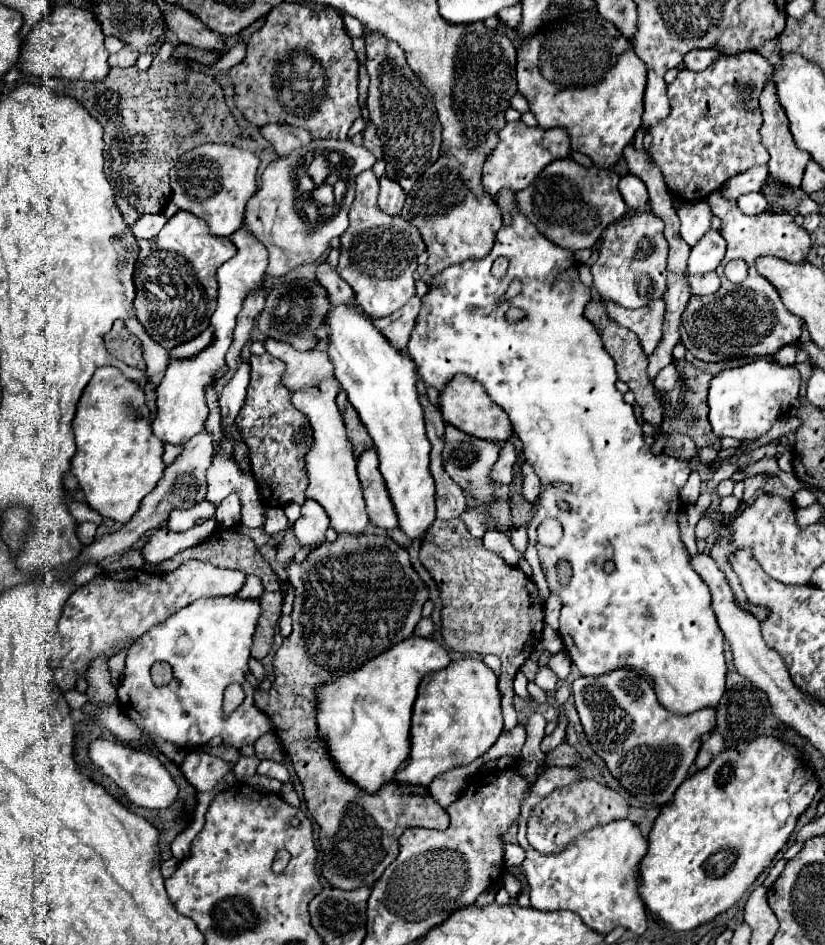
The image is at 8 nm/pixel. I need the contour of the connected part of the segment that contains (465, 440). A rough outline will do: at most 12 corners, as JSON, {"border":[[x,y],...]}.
{"border":[[445,426],[443,468],[479,504],[491,502],[493,442]]}

